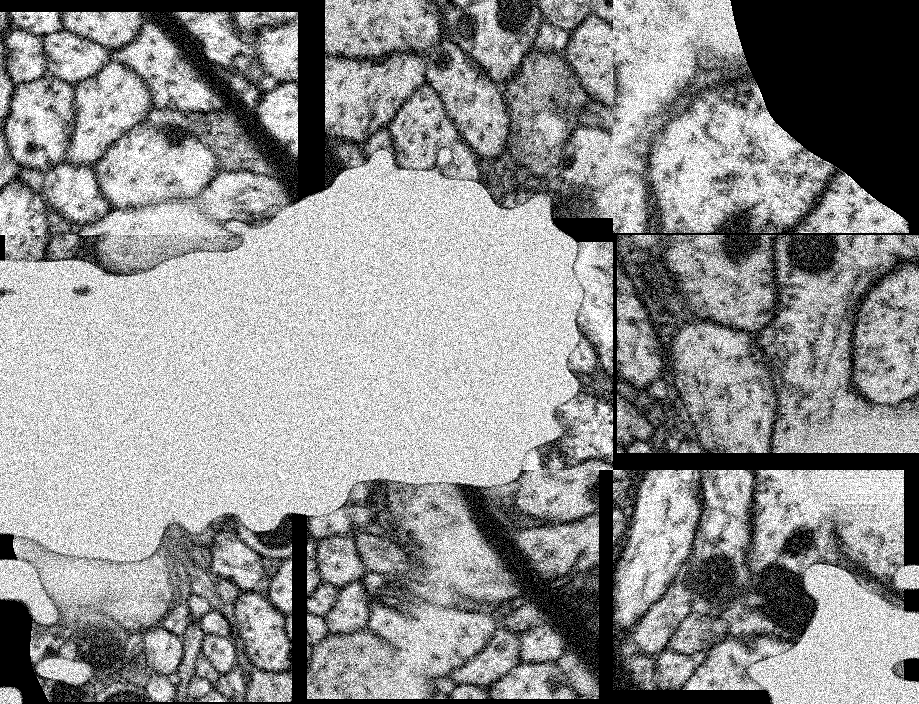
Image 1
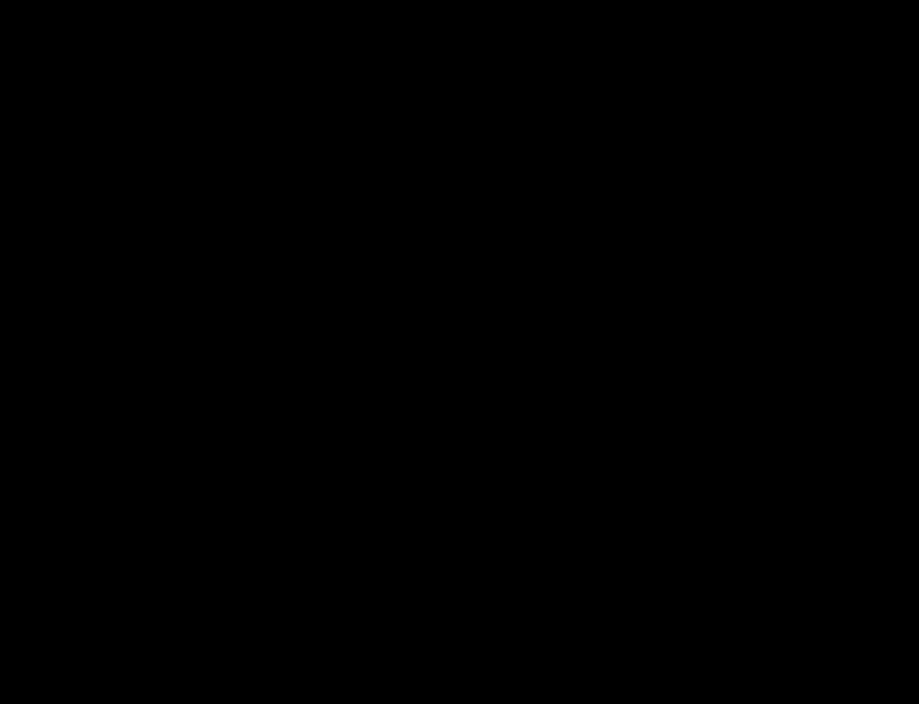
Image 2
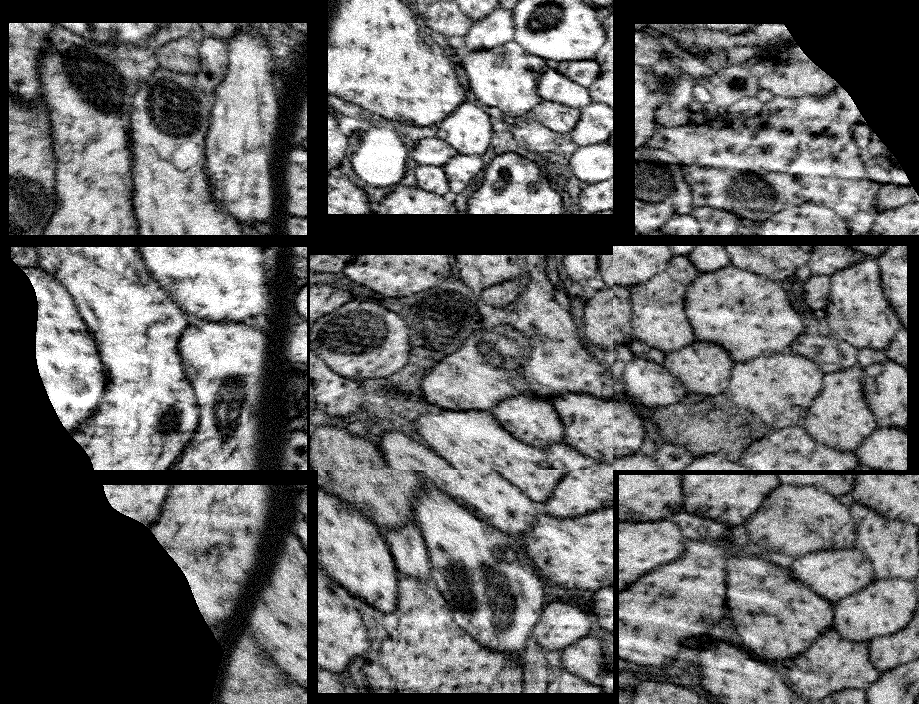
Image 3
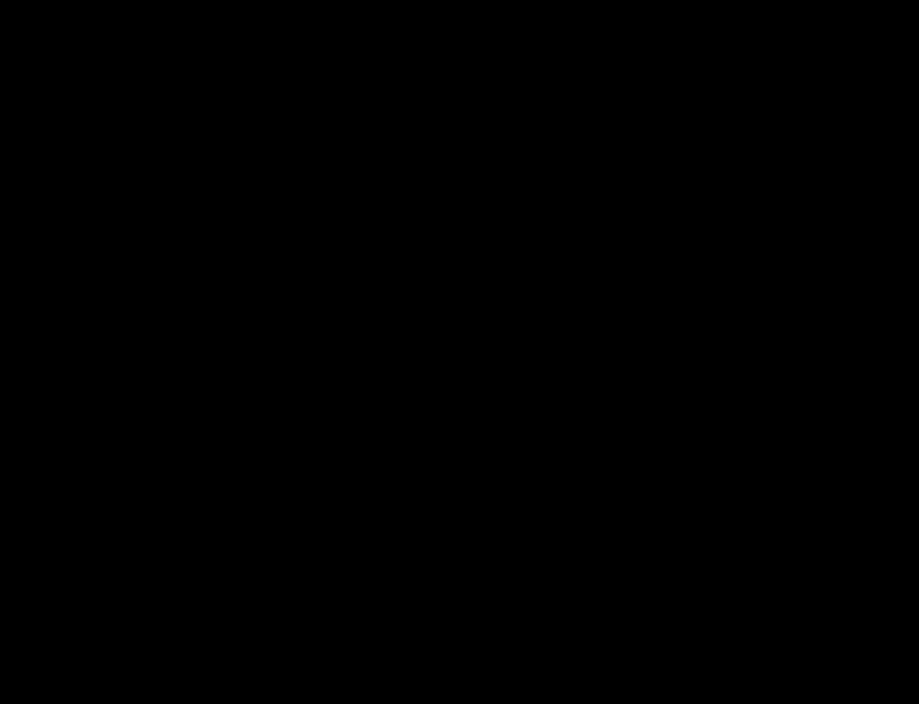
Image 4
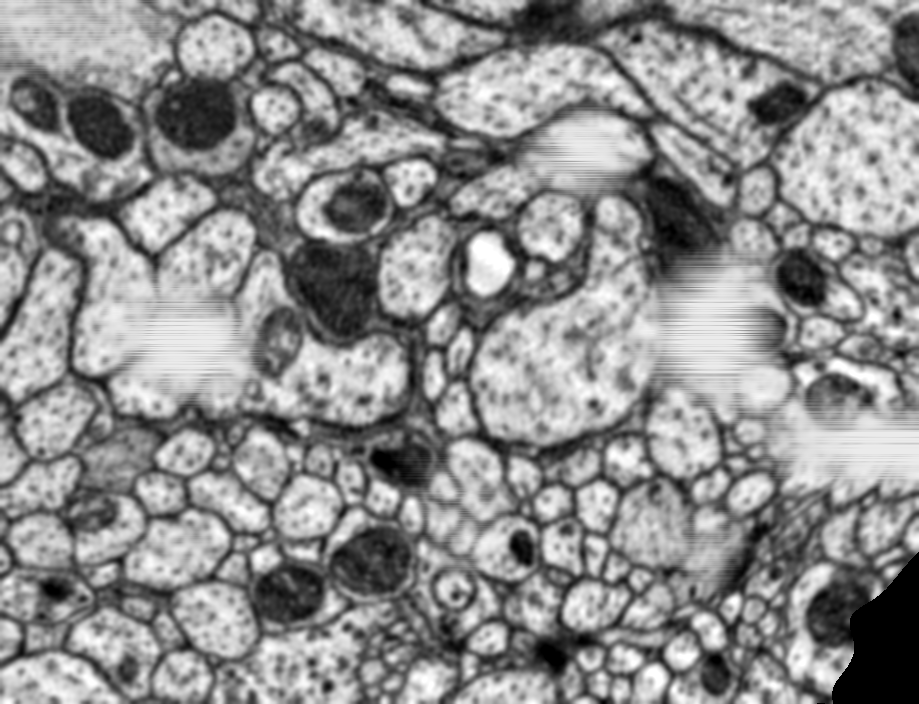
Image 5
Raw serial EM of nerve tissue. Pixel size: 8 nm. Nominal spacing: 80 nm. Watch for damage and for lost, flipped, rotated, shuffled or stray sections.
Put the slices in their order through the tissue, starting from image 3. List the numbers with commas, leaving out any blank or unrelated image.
3, 1, 5

